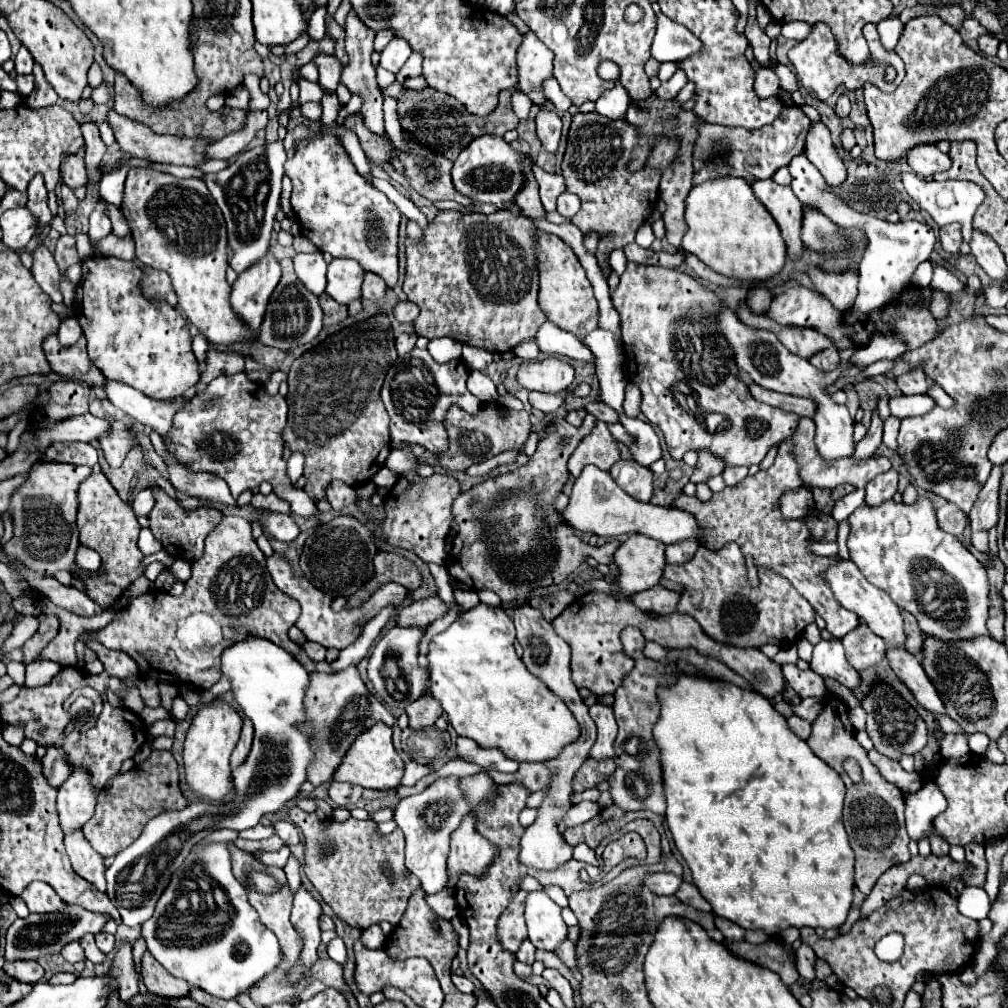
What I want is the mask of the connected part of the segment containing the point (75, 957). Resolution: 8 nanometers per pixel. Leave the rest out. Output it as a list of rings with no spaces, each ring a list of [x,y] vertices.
[[[77,941],[65,945],[65,949],[61,949],[61,955],[63,955],[69,963],[77,963],[77,961],[83,961],[83,959],[85,959],[83,949],[81,949],[81,945],[77,945]]]

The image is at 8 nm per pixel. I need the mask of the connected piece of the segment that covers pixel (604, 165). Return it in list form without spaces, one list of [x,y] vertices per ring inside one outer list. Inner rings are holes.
[[[577,113],[569,129],[569,143],[561,163],[563,177],[567,181],[567,191],[575,193],[581,199],[581,211],[571,219],[583,235],[597,233],[599,247],[595,257],[605,277],[609,277],[609,253],[613,249],[625,247],[635,241],[637,229],[649,219],[657,205],[659,197],[659,177],[661,167],[667,167],[677,153],[679,145],[673,145],[673,139],[659,141],[649,157],[645,169],[629,173],[625,163],[631,157],[633,145],[637,143],[637,131],[625,119],[607,119],[599,113]]]

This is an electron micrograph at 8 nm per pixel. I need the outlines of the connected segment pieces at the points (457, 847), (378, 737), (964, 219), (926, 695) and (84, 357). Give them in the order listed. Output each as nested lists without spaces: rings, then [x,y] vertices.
[[[473,811],[451,835],[451,853],[447,859],[447,887],[455,887],[461,873],[483,877],[497,857],[499,849],[475,831]]]
[[[377,723],[371,729],[367,729],[365,733],[361,733],[361,737],[355,739],[355,743],[347,751],[343,763],[335,771],[333,781],[359,785],[363,789],[397,789],[401,785],[403,769],[405,769],[405,763],[397,755],[393,743],[391,743],[391,727],[387,727],[385,723]]]
[[[903,173],[903,185],[905,185],[905,191],[911,195],[911,199],[921,207],[925,209],[939,227],[949,225],[949,223],[955,223],[959,221],[963,225],[963,241],[969,243],[971,241],[971,235],[973,235],[973,229],[971,229],[971,221],[973,221],[973,215],[977,211],[977,207],[981,205],[985,193],[981,189],[977,189],[979,185],[975,183],[969,183],[969,181],[943,181],[943,183],[937,183],[937,181],[925,181],[921,179],[919,175],[915,177],[913,173]]]
[[[891,649],[891,651],[887,651],[887,659],[891,663],[891,669],[901,677],[901,681],[913,691],[917,701],[927,711],[931,711],[935,715],[945,713],[945,707],[943,707],[943,701],[941,701],[937,689],[929,681],[927,673],[921,667],[921,661],[915,655],[907,653],[905,649]]]
[[[49,335],[43,341],[43,349],[45,349],[45,359],[49,361],[49,367],[53,373],[63,377],[73,377],[75,381],[81,381],[87,385],[97,385],[97,387],[103,385],[105,377],[89,359],[84,335],[71,347],[59,347],[57,335]]]

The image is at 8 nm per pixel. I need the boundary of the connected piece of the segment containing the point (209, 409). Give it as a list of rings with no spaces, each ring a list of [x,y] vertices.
[[[245,373],[229,377],[221,375],[213,383],[209,383],[205,391],[197,393],[185,409],[175,413],[173,429],[169,431],[169,437],[163,439],[163,445],[173,455],[173,459],[185,465],[187,469],[195,473],[213,473],[219,479],[223,479],[229,485],[231,495],[235,499],[243,491],[253,491],[263,481],[267,481],[271,483],[273,493],[285,503],[289,503],[291,513],[301,517],[313,517],[317,513],[313,499],[307,497],[307,493],[295,493],[295,489],[291,487],[291,479],[287,477],[287,461],[283,461],[283,437],[281,437],[285,423],[287,423],[287,403],[281,395],[275,397],[267,395],[265,387],[261,383],[249,381]]]

